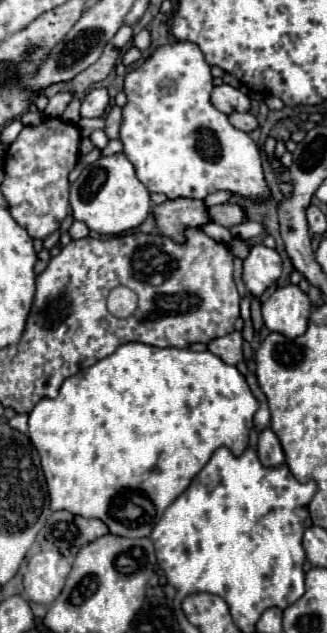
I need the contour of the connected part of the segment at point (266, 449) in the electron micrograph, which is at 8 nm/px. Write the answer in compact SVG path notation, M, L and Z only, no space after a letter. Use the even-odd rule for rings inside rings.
M264 428L258 438L258 458L264 466L280 466L284 462L284 452L280 440L270 428Z

